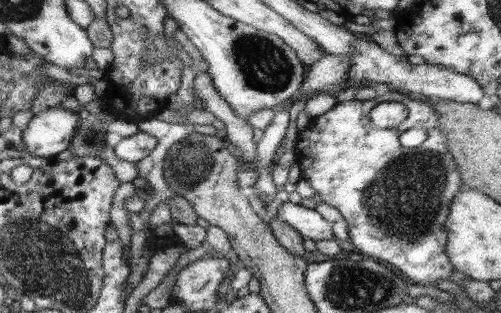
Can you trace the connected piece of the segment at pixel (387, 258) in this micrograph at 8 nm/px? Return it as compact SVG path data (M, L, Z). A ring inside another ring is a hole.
M393 89L371 100L354 99L336 103L326 113L313 118L300 132L295 143L295 157L301 167L301 179L320 194L322 202L332 205L343 215L350 241L361 255L388 265L412 284L432 285L434 288L436 281L449 279L455 270L445 252L445 221L449 216L450 199L454 201L462 190L458 166L448 149L445 133L439 128L438 118L439 113L430 104L412 100ZM383 101L402 102L409 111L407 118L394 129L378 129L370 121L370 111ZM412 127L426 130L427 139L419 147L404 147L400 144L400 135Z

